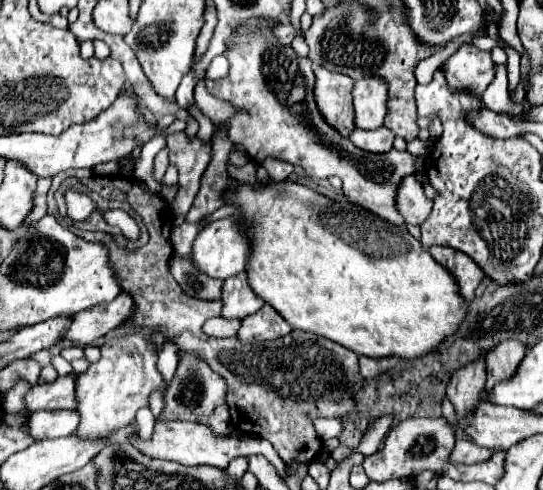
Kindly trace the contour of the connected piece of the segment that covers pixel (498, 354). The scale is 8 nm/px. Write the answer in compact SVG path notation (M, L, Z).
M503 340L487 352L487 388L501 380L509 380L525 356L527 346L519 340Z

